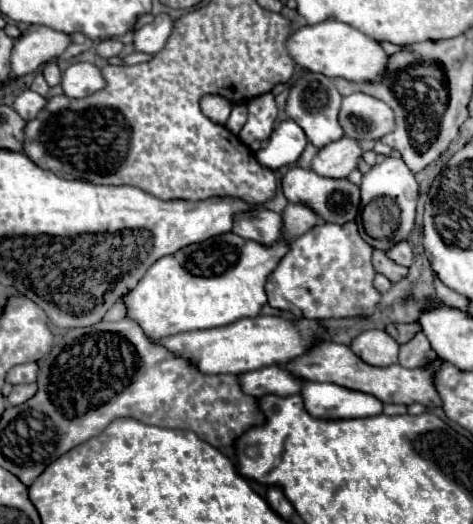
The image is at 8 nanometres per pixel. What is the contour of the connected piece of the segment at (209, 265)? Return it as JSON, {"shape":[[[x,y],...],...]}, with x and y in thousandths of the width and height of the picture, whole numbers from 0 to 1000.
{"shape":[[[613,385],[596,412],[605,462],[588,462],[579,469],[550,469],[541,462],[507,454],[495,443],[482,443],[431,458],[423,466],[402,466],[376,477],[372,485],[342,489],[317,508],[292,546],[275,553],[266,569],[258,569],[266,584],[266,603],[292,615],[304,637],[321,649],[376,634],[478,622],[507,607],[545,603],[550,588],[562,580],[562,527],[605,485],[609,458],[622,458],[626,450],[651,443],[672,424],[672,408],[638,385]]]}

